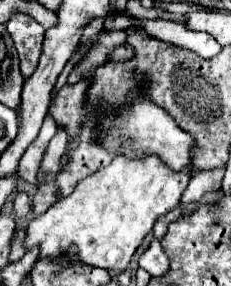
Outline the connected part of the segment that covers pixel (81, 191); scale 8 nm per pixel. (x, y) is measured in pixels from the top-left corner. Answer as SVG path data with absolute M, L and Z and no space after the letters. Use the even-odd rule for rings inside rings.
M116 156L108 166L84 178L68 198L56 202L46 214L32 218L24 248L32 250L38 246L38 258L50 258L54 262L60 256L72 256L76 262L92 268L126 270L132 254L156 220L178 206L190 176L190 170L172 172L158 156L138 160ZM70 244L76 246L76 252L70 250Z

